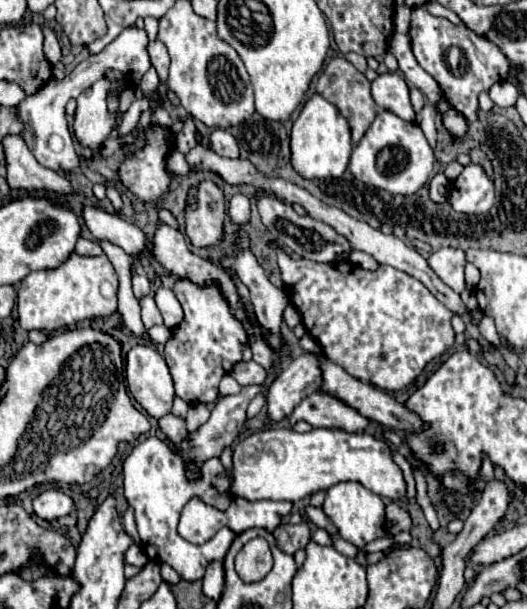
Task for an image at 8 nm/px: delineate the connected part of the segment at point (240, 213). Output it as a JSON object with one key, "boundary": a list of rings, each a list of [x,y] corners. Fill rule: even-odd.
{"boundary":[[[234,195],[230,201],[228,201],[228,217],[234,225],[242,227],[248,223],[250,219],[250,199],[246,195]]]}

